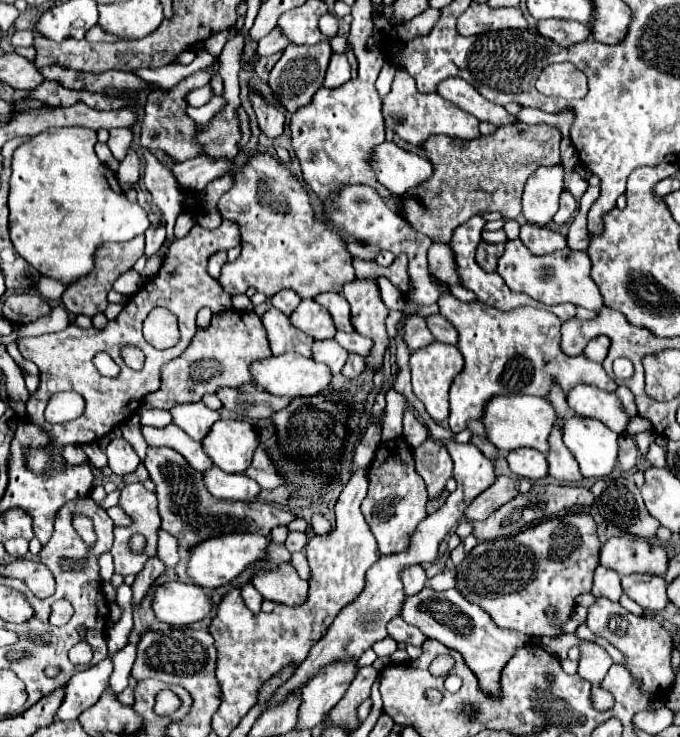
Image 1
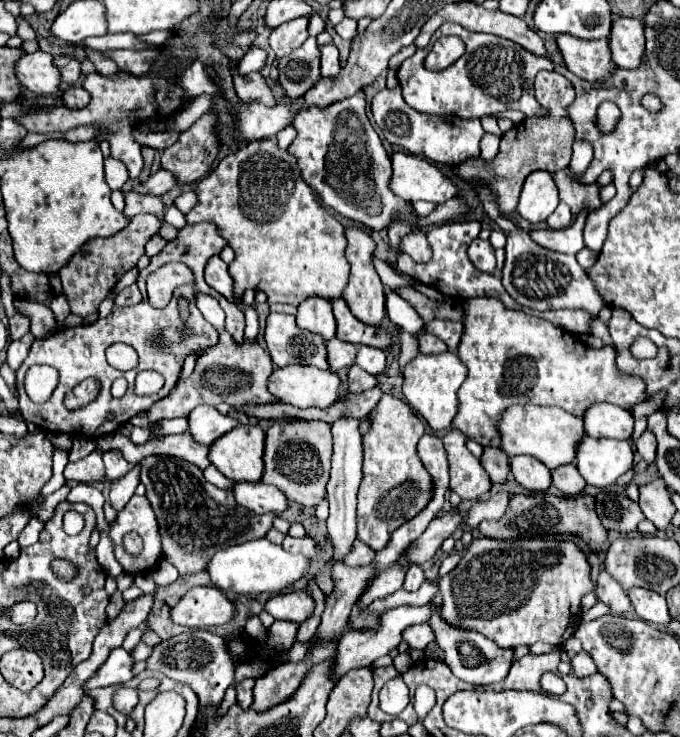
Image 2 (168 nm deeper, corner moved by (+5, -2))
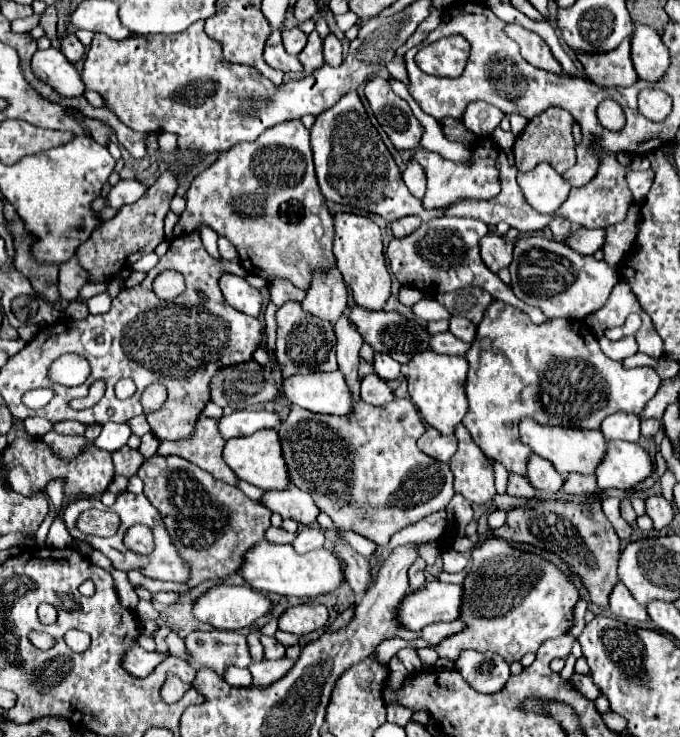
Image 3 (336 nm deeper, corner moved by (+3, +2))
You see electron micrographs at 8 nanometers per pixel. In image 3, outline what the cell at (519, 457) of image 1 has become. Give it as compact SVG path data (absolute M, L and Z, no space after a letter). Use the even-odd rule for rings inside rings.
M537 454L529 456L529 462L527 462L527 480L531 482L531 486L535 490L545 492L545 494L553 494L553 492L557 492L563 486L561 474L555 472L551 462L543 460Z

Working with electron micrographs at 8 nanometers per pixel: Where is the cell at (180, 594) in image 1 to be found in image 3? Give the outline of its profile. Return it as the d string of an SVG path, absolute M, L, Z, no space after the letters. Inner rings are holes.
M219 582L195 600L193 616L199 622L211 624L213 628L219 628L219 630L239 630L239 628L245 628L245 626L253 624L259 616L267 614L269 608L271 608L271 602L261 592L257 592L249 586L231 586L231 584Z

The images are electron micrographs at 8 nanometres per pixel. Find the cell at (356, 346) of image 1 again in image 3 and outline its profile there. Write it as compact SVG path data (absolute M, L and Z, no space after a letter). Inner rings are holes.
M375 352L373 368L375 368L375 374L379 374L383 380L393 380L393 378L399 376L399 368L401 368L401 364L395 362L389 354Z

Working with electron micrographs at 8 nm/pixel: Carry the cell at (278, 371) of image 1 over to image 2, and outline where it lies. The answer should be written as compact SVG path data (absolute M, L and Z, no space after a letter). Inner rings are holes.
M285 366L275 368L269 378L269 392L285 404L297 408L329 408L339 398L339 376L331 370L313 366Z

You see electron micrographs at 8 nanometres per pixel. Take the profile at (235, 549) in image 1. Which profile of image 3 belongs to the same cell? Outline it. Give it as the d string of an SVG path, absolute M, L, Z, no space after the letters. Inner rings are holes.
M267 540L255 544L255 548L245 552L239 574L251 588L259 592L275 592L275 594L297 596L297 598L313 598L319 594L327 594L335 590L343 580L341 562L333 552L319 548L307 554L297 554L291 544L277 546Z

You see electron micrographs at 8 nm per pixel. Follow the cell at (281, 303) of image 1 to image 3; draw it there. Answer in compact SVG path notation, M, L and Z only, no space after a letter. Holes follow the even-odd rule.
M273 280L271 282L271 300L277 306L283 306L287 300L301 302L303 298L305 298L305 292L295 288L291 282L287 282L287 280Z

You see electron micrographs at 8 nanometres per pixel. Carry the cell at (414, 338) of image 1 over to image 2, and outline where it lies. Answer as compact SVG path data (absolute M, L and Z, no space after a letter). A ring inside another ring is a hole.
M423 334L421 340L419 340L419 352L421 354L441 354L441 352L447 352L447 344L437 338L435 334Z

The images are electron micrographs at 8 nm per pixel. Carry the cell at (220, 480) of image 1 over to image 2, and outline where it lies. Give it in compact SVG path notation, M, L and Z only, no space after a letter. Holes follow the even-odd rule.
M239 482L231 488L231 492L235 494L237 504L249 508L255 514L267 514L267 512L281 514L283 510L289 508L289 500L279 488L263 482L257 482L257 484Z

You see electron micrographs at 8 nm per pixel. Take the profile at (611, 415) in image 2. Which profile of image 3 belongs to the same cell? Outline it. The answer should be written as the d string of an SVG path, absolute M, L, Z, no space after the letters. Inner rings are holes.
M615 412L607 416L607 420L603 420L601 432L607 440L637 442L639 440L639 418L635 414Z

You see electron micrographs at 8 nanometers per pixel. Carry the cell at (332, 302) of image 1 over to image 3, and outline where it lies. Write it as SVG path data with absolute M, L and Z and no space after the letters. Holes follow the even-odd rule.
M351 306L351 324L359 328L359 334L369 346L373 346L373 350L391 354L391 358L401 364L407 364L413 354L429 348L429 334L425 332L425 320L417 320L417 318L411 320L397 312L385 312L385 310L373 312L359 306Z

